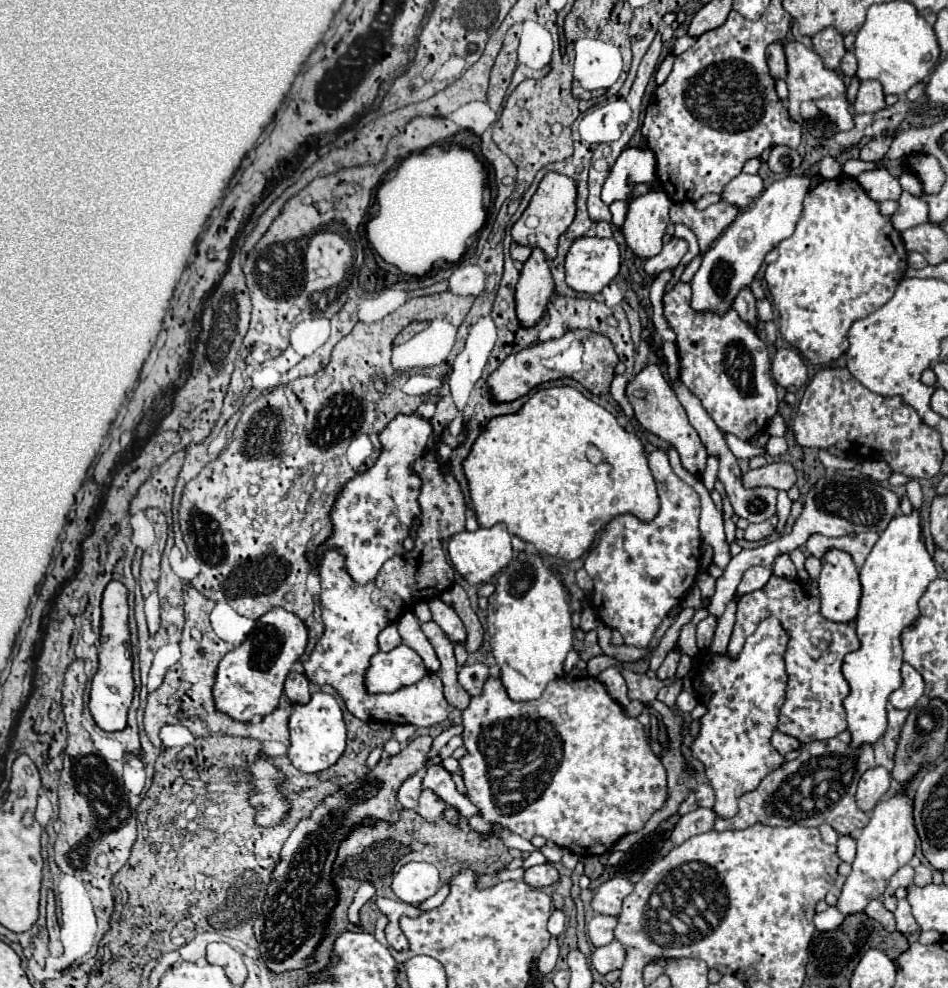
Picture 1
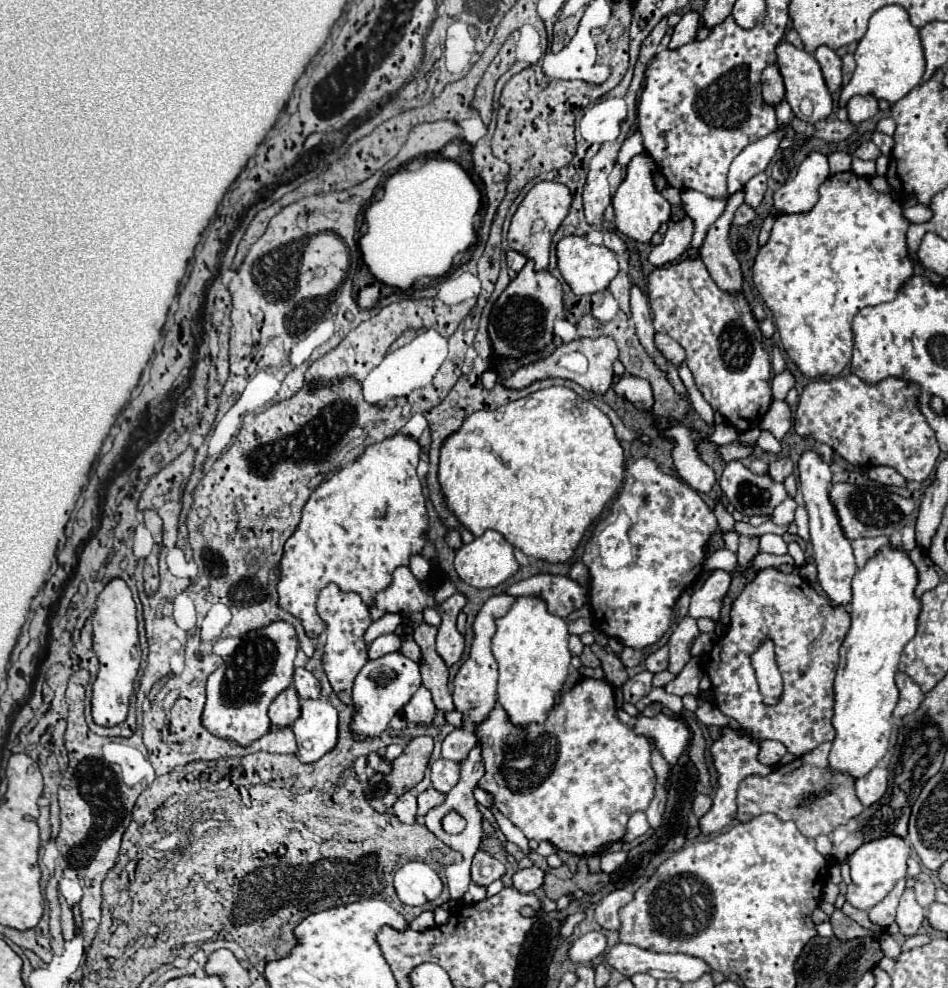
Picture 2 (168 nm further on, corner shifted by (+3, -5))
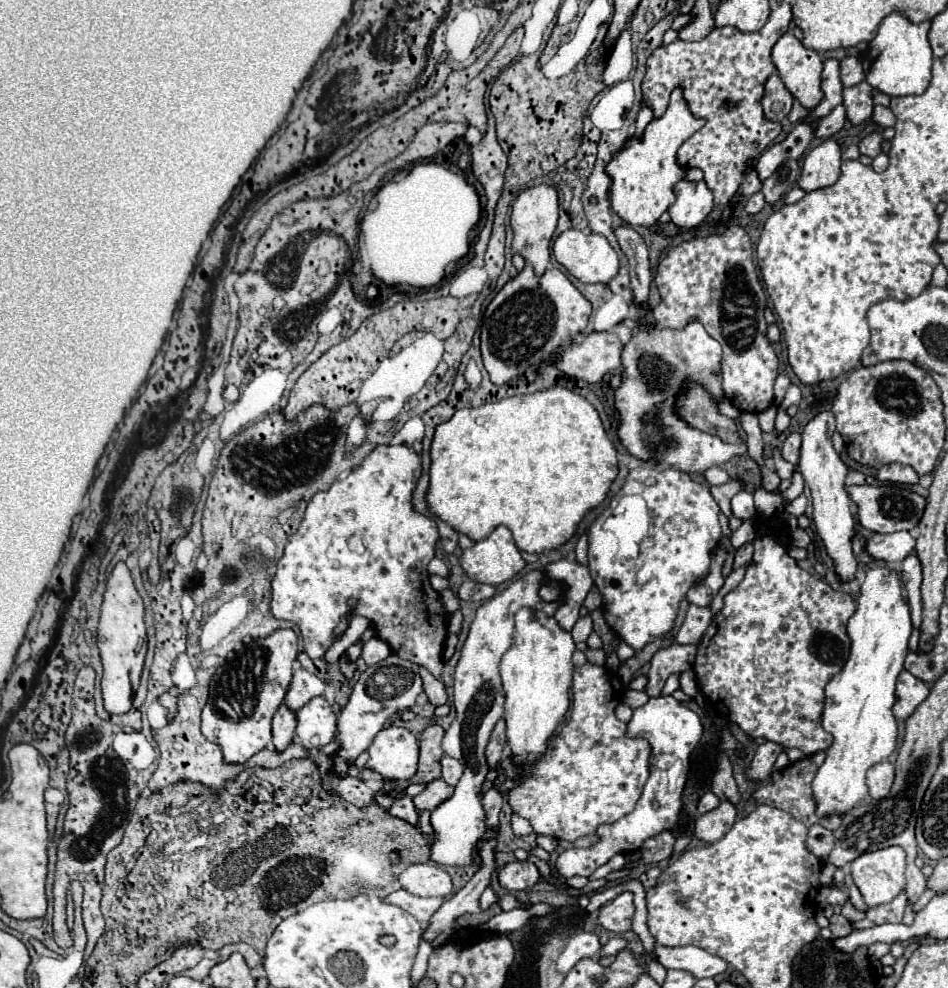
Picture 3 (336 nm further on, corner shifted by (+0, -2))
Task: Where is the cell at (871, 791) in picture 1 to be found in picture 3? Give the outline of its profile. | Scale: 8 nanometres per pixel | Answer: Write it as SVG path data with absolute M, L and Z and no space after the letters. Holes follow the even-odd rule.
M879 762L867 772L867 786L869 786L869 796L875 800L881 800L889 794L889 788L893 784L895 768L891 762Z

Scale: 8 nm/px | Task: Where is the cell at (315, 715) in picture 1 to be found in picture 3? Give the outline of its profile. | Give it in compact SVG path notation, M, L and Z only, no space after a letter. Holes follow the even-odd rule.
M313 698L297 712L297 736L303 748L323 748L335 736L337 716L325 698Z

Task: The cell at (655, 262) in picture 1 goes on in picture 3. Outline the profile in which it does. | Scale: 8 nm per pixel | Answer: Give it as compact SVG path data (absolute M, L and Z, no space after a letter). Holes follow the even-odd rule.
M677 182L675 202L669 206L671 222L677 228L697 228L707 214L713 210L713 194L707 190L705 182Z

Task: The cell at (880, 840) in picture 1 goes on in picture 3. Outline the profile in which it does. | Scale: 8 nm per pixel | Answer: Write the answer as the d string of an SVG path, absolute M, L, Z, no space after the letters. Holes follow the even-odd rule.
M889 846L863 852L851 862L851 876L867 906L891 902L905 888L905 850Z

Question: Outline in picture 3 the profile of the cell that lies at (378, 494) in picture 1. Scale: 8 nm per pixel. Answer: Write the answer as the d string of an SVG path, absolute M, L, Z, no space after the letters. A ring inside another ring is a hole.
M387 444L387 446L377 446L363 462L359 468L353 468L351 474L345 478L345 480L337 480L331 484L329 490L325 492L317 492L309 504L307 504L307 510L305 510L305 518L301 522L301 526L297 528L295 534L289 536L287 540L287 546L285 546L285 554L283 558L277 562L277 574L271 582L273 586L273 600L271 600L271 612L275 618L283 618L283 620L289 620L293 624L299 626L301 630L301 636L303 636L303 646L305 646L305 652L311 656L311 658L323 658L325 652L331 648L333 644L333 628L339 624L341 616L347 612L347 600L349 598L357 598L359 604L355 608L353 614L361 614L361 616L367 616L373 624L373 628L377 630L377 636L381 636L381 640L385 640L393 652L405 660L413 660L417 666L425 666L433 676L441 676L441 668L443 668L443 642L445 642L445 636L447 636L447 630L445 630L445 620L447 620L447 612L443 610L441 602L439 602L439 594L431 588L429 584L429 572L427 572L427 564L431 562L431 558L435 556L435 544L437 544L437 538L439 538L439 532L437 532L437 524L435 520L415 512L413 508L413 490L417 486L417 480L421 476L421 460L417 456L417 452L411 448L411 446L405 446L405 444L399 444L399 446L393 446L393 444Z

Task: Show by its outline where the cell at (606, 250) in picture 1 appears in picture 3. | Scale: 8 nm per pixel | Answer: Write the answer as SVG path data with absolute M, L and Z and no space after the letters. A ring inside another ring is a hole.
M567 230L561 236L557 236L557 240L553 242L553 254L557 258L557 262L561 266L565 266L565 270L575 276L577 280L585 282L585 284L607 284L611 278L617 276L617 270L620 268L620 261L617 258L617 252L609 246L607 238L601 234L585 234L581 230Z

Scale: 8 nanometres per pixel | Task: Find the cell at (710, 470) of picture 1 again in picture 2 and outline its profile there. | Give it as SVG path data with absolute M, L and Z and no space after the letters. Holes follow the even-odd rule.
M734 441L734 443L730 443L730 445L724 445L724 447L720 449L720 453L722 453L724 461L734 461L734 459L744 459L744 457L748 457L748 455L752 453L752 447L742 447L740 441Z

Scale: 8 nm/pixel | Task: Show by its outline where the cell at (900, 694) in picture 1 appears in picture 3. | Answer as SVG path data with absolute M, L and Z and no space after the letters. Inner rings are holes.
M903 670L897 678L897 704L893 706L893 714L901 720L909 718L915 708L929 696L929 686L915 678L911 672Z

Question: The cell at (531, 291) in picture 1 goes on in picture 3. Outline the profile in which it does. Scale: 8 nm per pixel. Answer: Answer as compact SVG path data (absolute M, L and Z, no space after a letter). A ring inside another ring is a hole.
M527 264L501 288L483 314L481 354L491 382L501 386L527 368L545 362L559 346L571 342L577 332L585 330L589 314L591 304L559 268L537 276Z

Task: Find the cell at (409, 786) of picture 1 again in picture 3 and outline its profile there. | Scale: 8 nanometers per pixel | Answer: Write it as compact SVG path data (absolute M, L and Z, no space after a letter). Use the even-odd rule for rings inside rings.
M403 796L403 798L395 800L395 804L389 808L389 814L397 816L397 818L409 822L409 824L417 824L417 820L419 820L419 812L415 810L411 796Z

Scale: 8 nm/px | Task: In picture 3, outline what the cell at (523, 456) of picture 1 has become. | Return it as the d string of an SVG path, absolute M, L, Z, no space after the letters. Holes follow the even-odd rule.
M555 386L551 390L539 390L533 394L511 396L501 402L483 404L479 408L463 408L463 410L457 410L451 420L439 424L435 430L433 444L431 444L431 484L429 484L429 492L427 492L427 504L435 516L439 516L449 526L453 526L457 532L467 534L475 542L483 540L485 536L489 536L489 532L493 532L493 528L503 524L511 530L513 540L519 550L531 552L531 554L541 554L543 550L555 550L555 548L563 546L577 532L577 526L585 518L585 514L589 510L597 508L605 500L613 480L617 478L617 472L619 472L617 450L615 450L613 442L609 440L595 406L591 402L587 402L581 394L577 394L569 388L563 388L563 386Z

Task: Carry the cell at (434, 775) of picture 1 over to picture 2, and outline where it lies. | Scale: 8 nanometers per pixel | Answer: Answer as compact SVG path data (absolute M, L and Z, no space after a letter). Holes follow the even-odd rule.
M436 759L432 763L432 787L440 793L448 793L460 779L460 765L448 759Z

